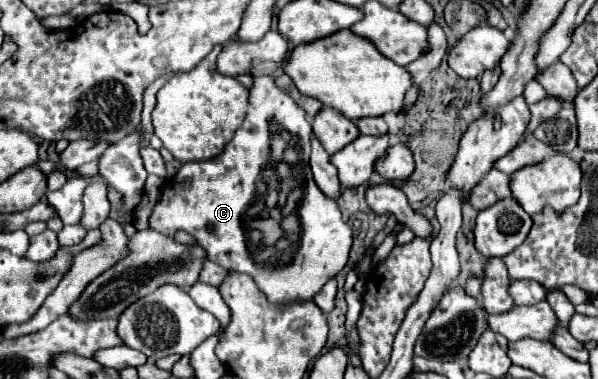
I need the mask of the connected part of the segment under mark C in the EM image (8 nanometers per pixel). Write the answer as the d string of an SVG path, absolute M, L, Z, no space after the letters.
M270 76L254 78L254 86L250 88L250 104L248 104L248 114L244 118L244 124L236 130L234 138L224 148L222 156L216 156L216 160L206 160L206 162L200 162L200 164L182 164L182 168L176 172L176 176L166 180L166 184L162 188L162 198L154 206L154 212L150 216L150 228L152 230L158 230L158 232L164 232L166 236L174 236L176 230L184 230L184 232L192 234L196 238L196 242L206 248L210 262L216 262L222 268L228 268L230 272L240 272L240 274L252 276L252 280L258 284L258 288L268 296L268 300L272 304L292 304L292 302L314 300L314 296L322 290L322 286L330 278L334 278L346 266L348 252L350 252L350 246L352 246L352 230L344 222L336 200L324 196L320 192L320 188L316 188L316 182L314 182L312 172L308 168L310 140L312 140L312 126L306 120L304 110L298 108L294 104L294 100L286 92L282 92L280 88L276 88L274 78L270 78Z

